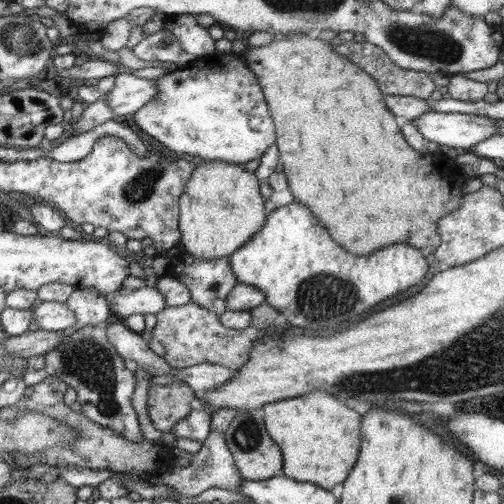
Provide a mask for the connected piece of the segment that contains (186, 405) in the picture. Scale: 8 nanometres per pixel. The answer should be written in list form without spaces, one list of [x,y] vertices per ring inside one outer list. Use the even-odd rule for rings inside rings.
[[[180,381],[168,386],[150,383],[147,410],[154,427],[172,433],[178,422],[191,413],[190,401],[195,396],[196,392]]]

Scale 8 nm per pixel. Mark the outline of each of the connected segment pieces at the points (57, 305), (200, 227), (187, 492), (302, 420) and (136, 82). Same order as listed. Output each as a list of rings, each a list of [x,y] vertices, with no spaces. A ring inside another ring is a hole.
[[[38,301],[32,311],[40,329],[58,332],[78,325],[79,318],[67,303]]]
[[[221,160],[199,161],[197,169],[180,198],[180,210],[182,210],[179,214],[179,230],[182,232],[180,244],[185,251],[200,260],[226,258],[236,253],[259,233],[266,225],[269,212],[266,209],[266,201],[260,195],[258,180],[259,178],[253,172],[244,169],[244,163],[228,164]]]
[[[211,430],[210,436],[202,443],[202,448],[197,454],[193,454],[194,459],[190,466],[182,468],[176,466],[171,471],[156,475],[160,478],[160,483],[164,486],[172,486],[174,490],[178,490],[178,495],[192,498],[200,495],[210,488],[220,488],[232,492],[240,492],[240,481],[243,481],[243,476],[240,474],[239,468],[235,466],[234,456],[228,448],[224,434]]]
[[[313,390],[261,408],[268,435],[283,452],[283,475],[287,478],[331,491],[350,477],[363,442],[360,438],[362,416],[338,400],[341,399],[325,390]]]
[[[132,71],[120,72],[114,80],[114,89],[107,96],[107,105],[115,115],[134,114],[158,94],[156,80],[137,78]]]

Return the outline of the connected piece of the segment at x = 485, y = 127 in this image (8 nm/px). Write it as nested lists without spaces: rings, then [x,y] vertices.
[[[428,111],[412,121],[426,140],[439,144],[441,148],[456,147],[459,151],[468,150],[485,138],[499,134],[499,120],[477,114]]]

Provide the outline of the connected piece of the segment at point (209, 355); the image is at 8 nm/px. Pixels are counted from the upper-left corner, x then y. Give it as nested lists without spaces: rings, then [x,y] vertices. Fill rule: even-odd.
[[[193,302],[186,304],[186,306],[166,307],[162,311],[155,314],[157,322],[155,328],[151,329],[152,338],[156,338],[160,344],[163,344],[166,354],[164,358],[175,368],[184,368],[187,366],[194,366],[200,363],[214,363],[222,366],[240,370],[245,362],[250,358],[250,351],[254,342],[246,336],[244,330],[236,330],[226,328],[220,324],[218,314],[214,314]]]

